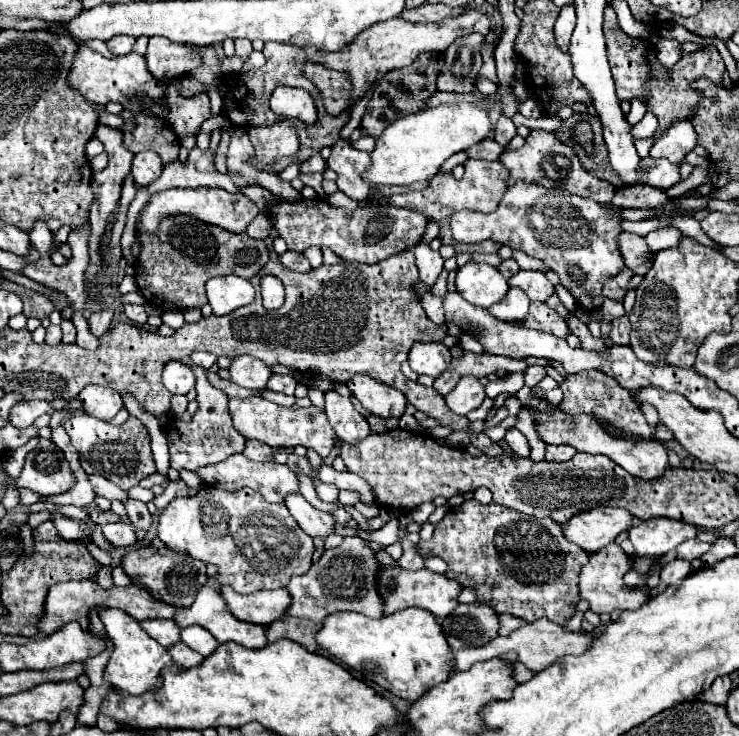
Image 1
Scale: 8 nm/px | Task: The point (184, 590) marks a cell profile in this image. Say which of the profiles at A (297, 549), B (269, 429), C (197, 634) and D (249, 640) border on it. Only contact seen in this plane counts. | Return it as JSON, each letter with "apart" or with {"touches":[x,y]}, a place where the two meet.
{"A":{"touches":[187,553]},"B":"apart","C":"apart","D":{"touches":[194,598]}}

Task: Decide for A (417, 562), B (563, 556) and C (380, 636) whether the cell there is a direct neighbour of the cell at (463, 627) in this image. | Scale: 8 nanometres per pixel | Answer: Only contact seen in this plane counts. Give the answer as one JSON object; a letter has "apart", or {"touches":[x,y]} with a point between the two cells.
{"A":"apart","B":{"touches":[488,605]},"C":{"touches":[445,636]}}

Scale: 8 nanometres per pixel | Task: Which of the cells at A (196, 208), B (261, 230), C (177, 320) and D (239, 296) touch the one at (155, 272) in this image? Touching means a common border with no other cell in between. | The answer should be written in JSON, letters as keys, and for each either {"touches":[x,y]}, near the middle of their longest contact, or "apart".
{"A":{"touches":[193,217]},"B":{"touches":[253,237]},"C":{"touches":[171,309]},"D":{"touches":[221,276]}}

